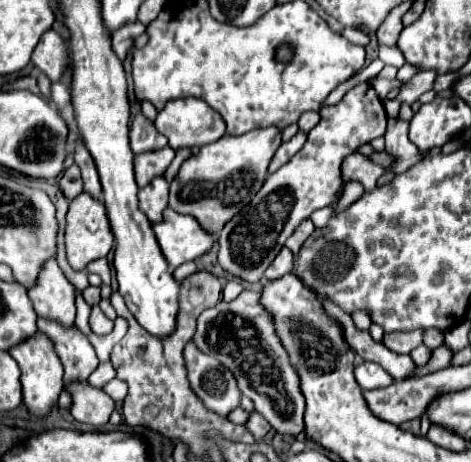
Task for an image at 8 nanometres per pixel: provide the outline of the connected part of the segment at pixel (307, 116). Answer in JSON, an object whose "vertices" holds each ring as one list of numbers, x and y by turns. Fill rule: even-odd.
{"vertices":[[305,111,301,115,301,119,299,119,299,129,305,131,305,133,309,133,319,123,319,119,321,119,321,115,317,111]]}

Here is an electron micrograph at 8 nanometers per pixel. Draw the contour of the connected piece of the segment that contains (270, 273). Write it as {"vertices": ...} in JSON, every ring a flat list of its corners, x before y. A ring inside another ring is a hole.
{"vertices":[[283,247,277,257,273,259,273,263,269,265,269,269,265,271,265,277,267,279,277,279,285,273,291,273,291,267,293,267,293,253,289,253,287,247]]}

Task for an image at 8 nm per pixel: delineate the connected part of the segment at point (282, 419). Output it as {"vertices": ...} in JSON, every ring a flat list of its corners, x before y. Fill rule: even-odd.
{"vertices":[[245,289,231,303,219,301,215,307,203,311,197,319,193,341,201,351,217,357,233,371,241,393,255,403,255,411,263,415,277,433,297,437,305,429,305,399,301,397,297,371,289,365,289,357,273,333,273,323,259,305,257,291]]}

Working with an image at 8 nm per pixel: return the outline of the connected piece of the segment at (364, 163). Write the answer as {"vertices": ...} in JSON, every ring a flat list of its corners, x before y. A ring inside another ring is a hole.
{"vertices":[[355,153,353,157,347,157,343,161,343,181,349,181,349,179,355,179,359,181,365,189,373,189,373,185,377,185,379,177,383,177,387,171,373,163,367,155,361,155,361,153]]}

